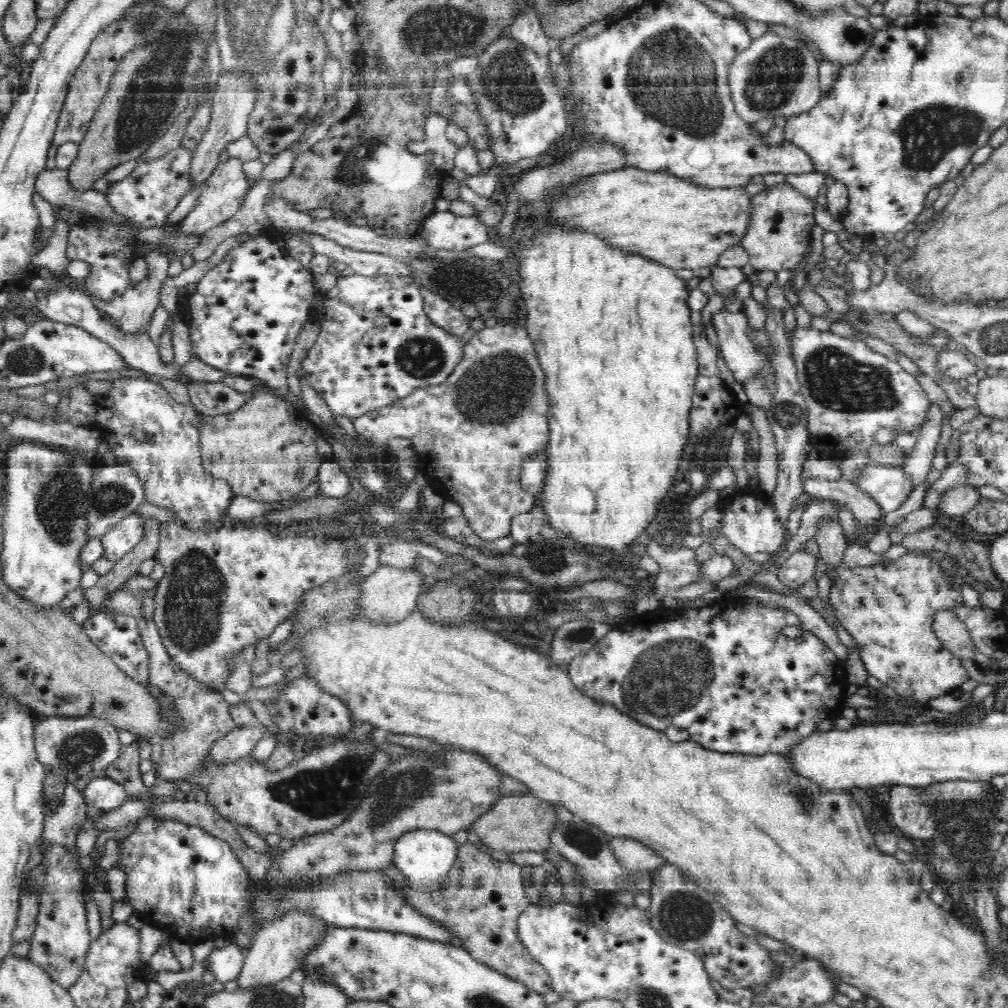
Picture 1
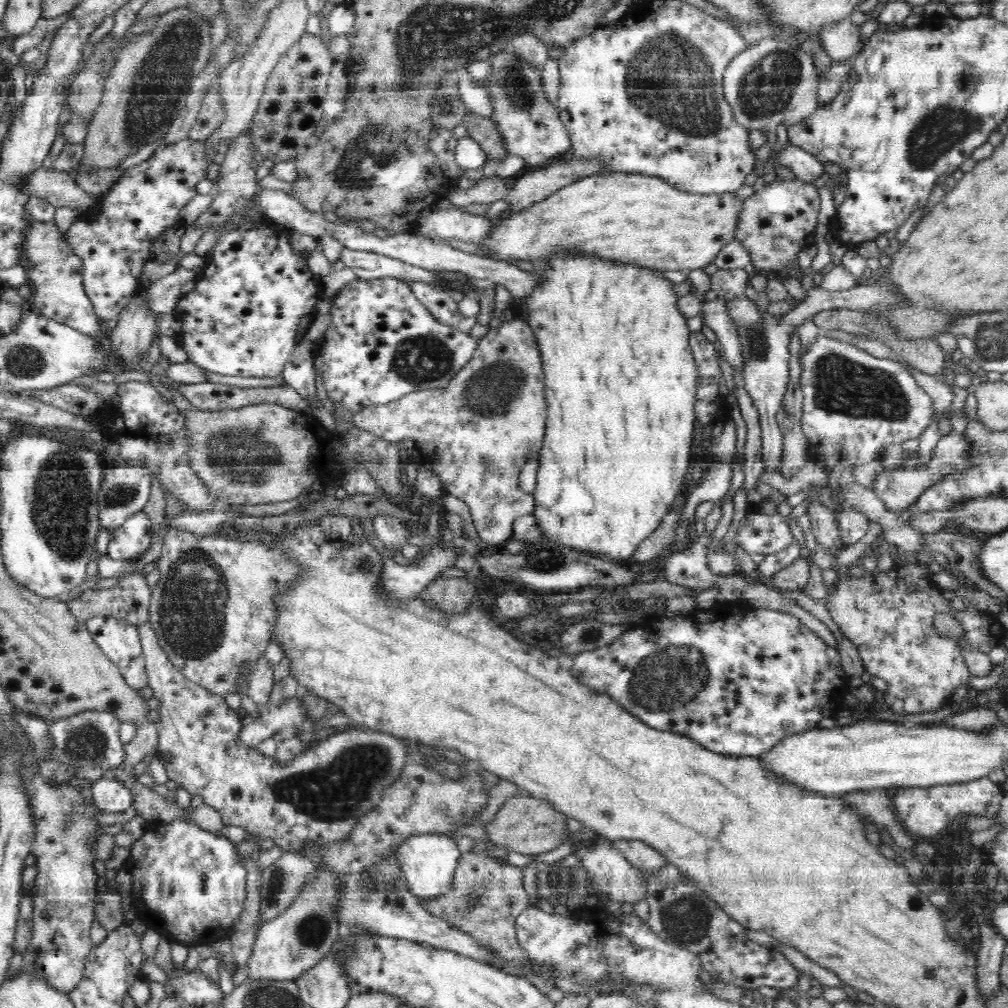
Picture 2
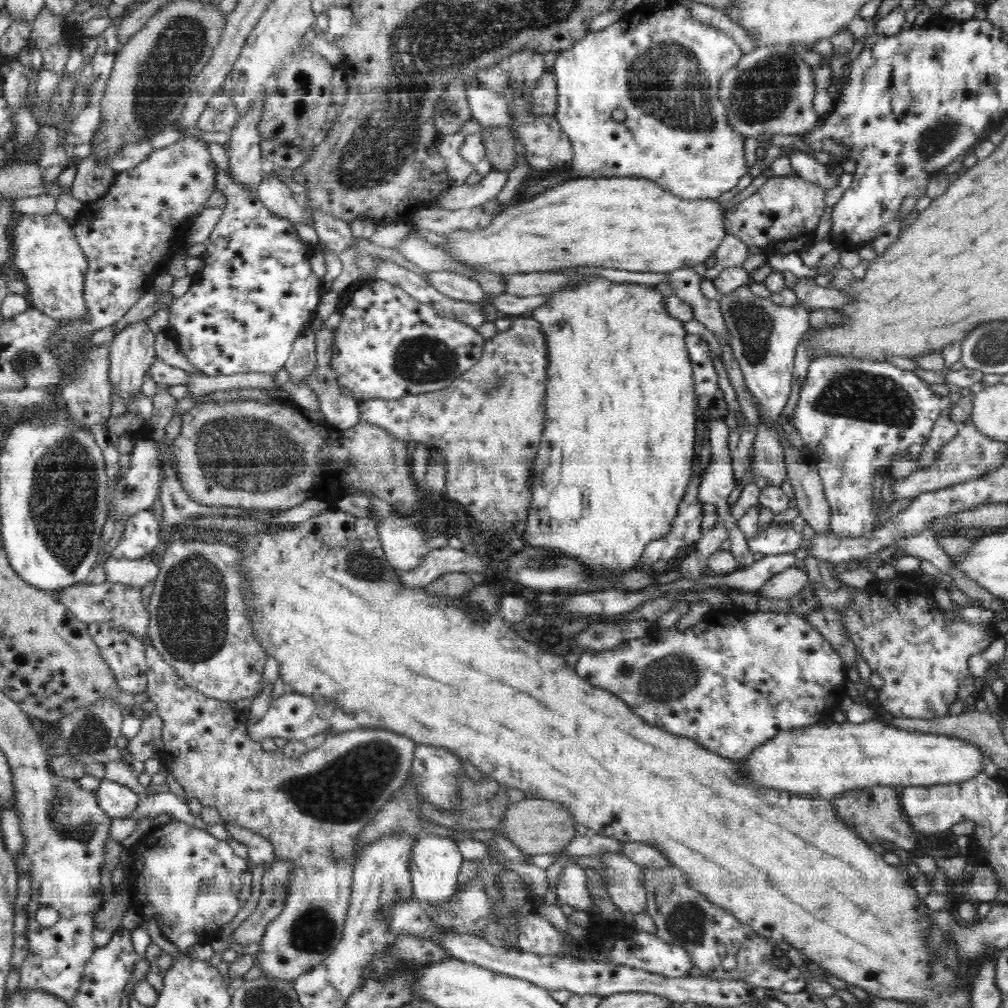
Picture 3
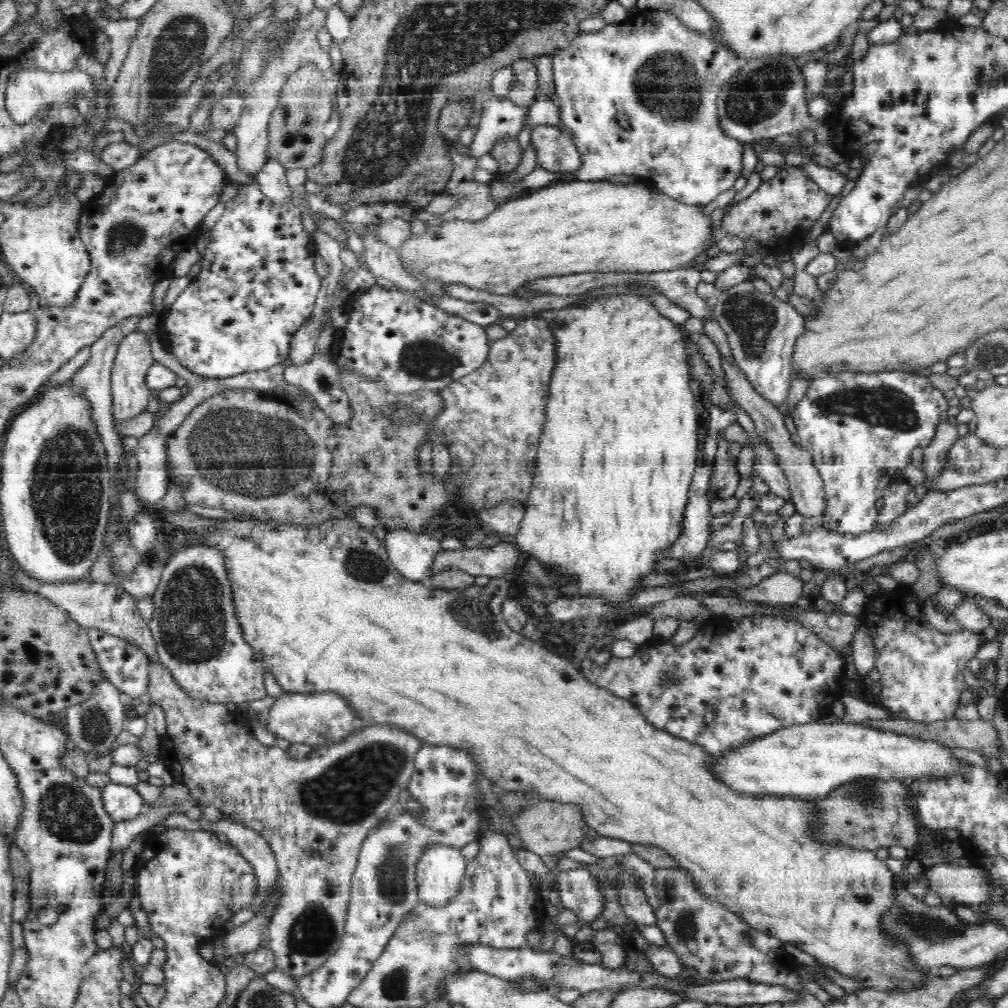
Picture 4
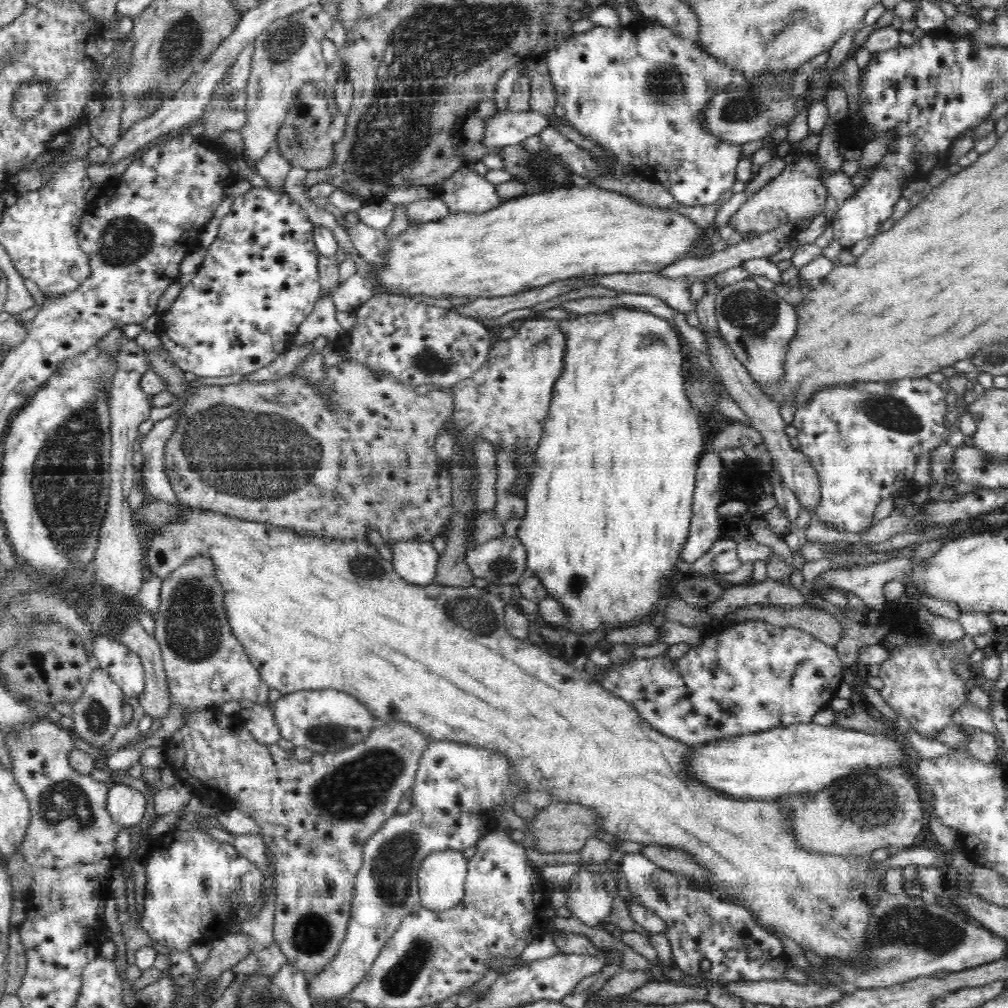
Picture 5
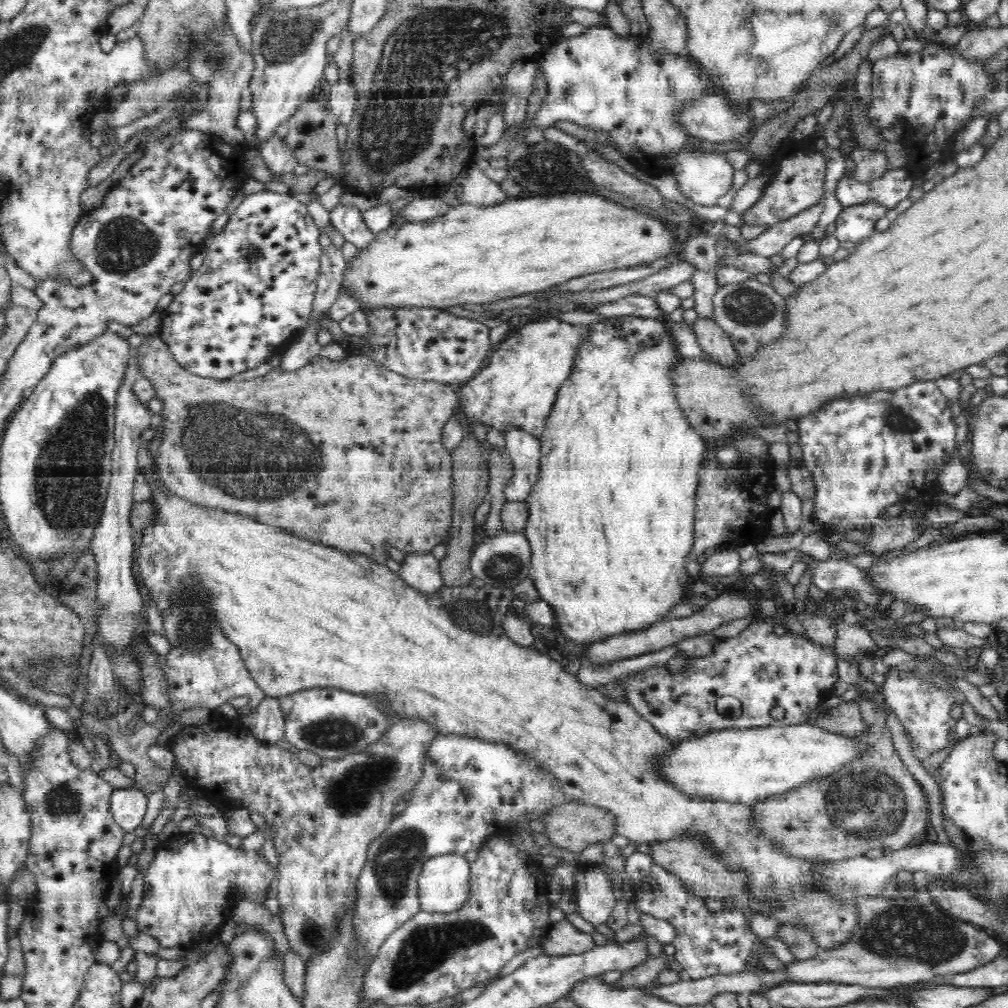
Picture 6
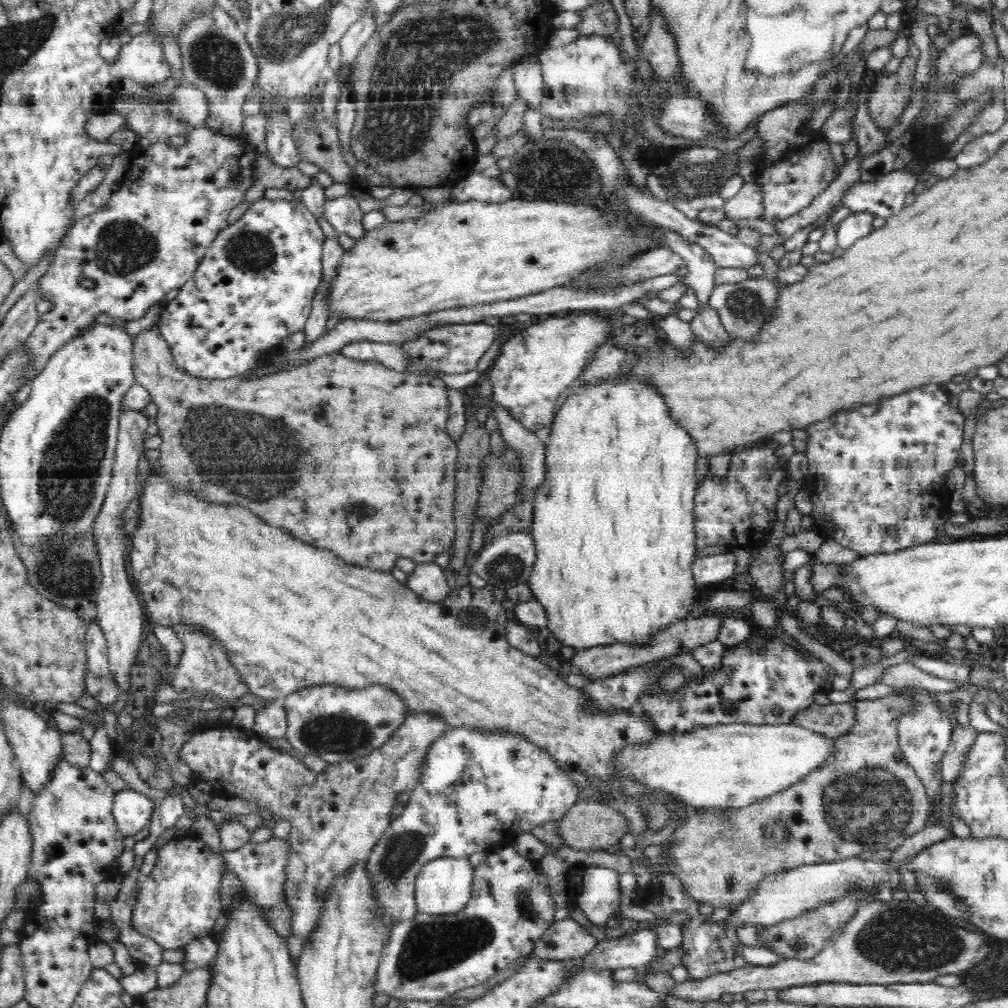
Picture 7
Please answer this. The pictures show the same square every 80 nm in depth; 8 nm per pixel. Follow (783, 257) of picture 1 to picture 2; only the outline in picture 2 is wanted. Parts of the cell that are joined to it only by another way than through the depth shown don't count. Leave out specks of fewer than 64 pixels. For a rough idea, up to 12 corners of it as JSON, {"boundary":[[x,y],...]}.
{"boundary":[[780,179],[742,199],[756,272],[786,270],[818,224],[818,185]]}

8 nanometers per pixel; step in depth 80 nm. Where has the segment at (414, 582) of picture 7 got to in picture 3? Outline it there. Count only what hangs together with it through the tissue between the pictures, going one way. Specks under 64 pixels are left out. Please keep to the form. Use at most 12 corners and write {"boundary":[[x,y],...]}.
{"boundary":[[396,515],[377,523],[387,561],[418,568],[444,534],[427,538]]}

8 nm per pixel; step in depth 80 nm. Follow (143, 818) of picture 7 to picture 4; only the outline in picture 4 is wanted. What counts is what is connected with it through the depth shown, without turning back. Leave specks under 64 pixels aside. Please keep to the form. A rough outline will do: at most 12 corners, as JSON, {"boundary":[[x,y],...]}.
{"boundary":[[108,783],[103,807],[114,822],[132,820],[142,797],[132,786]]}

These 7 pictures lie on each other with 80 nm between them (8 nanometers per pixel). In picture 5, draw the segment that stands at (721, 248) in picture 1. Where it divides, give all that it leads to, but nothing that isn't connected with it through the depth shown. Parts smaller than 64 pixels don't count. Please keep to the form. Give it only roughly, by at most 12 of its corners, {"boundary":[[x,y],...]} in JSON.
{"boundary":[[591,184],[390,240],[394,294],[658,273],[705,231]]}

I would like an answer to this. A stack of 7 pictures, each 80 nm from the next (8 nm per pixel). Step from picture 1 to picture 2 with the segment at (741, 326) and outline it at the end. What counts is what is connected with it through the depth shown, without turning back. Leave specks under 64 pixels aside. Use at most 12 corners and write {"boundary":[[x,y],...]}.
{"boundary":[[724,299],[704,300],[700,317],[714,330],[724,358],[744,372],[744,351]]}

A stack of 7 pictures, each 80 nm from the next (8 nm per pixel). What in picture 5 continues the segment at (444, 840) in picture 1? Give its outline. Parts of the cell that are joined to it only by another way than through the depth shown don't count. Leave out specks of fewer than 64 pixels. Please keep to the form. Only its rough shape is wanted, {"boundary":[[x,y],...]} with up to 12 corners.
{"boundary":[[462,851],[428,854],[417,876],[421,906],[440,912],[464,896]]}

